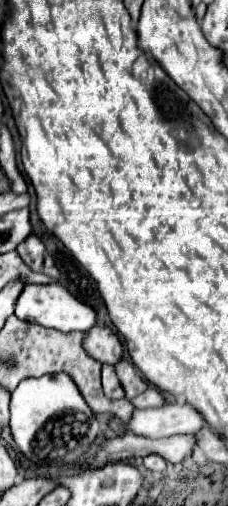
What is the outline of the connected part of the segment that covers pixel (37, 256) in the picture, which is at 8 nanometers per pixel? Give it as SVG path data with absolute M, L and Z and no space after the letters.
M31 234L25 242L21 242L21 246L17 246L17 252L21 254L23 262L33 272L41 272L43 256L45 256L45 242L37 234Z

